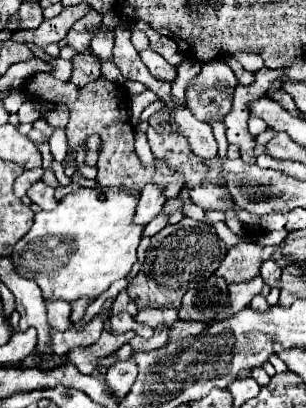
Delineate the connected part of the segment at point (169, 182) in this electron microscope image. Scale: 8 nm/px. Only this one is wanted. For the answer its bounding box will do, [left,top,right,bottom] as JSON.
[24,73,182,197]

